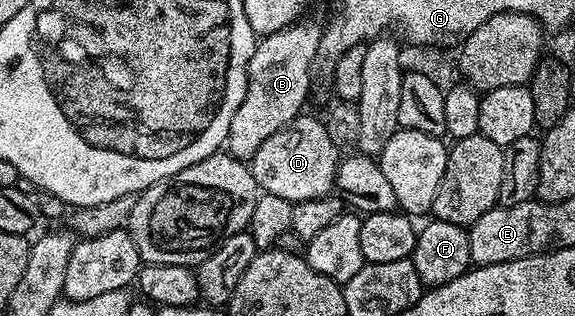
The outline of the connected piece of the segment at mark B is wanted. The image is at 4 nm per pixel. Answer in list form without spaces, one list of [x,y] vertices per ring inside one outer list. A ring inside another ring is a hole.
[[[309,17],[303,18],[293,27],[285,27],[271,35],[263,35],[255,42],[254,52],[246,66],[246,96],[232,117],[230,132],[224,147],[229,154],[248,161],[284,125],[297,115],[303,114],[302,107],[311,98],[310,66],[316,57],[316,45],[320,45],[323,28],[317,27]]]

